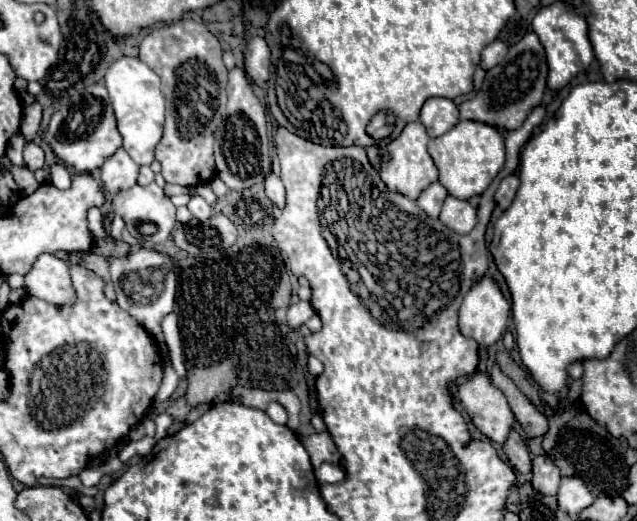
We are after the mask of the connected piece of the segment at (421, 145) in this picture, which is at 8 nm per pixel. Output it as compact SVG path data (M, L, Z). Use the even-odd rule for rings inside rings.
M409 122L403 132L391 140L385 146L367 146L367 158L371 162L371 166L379 172L381 180L387 184L389 190L399 192L411 200L417 200L419 192L423 192L423 188L427 188L431 182L437 180L437 168L427 152L427 142L429 136L423 128L421 122Z

